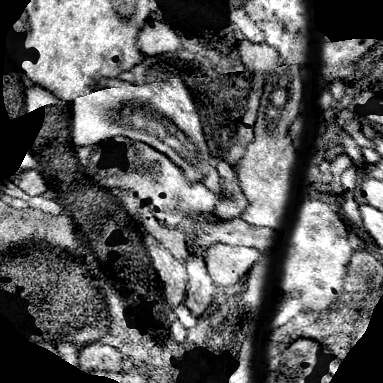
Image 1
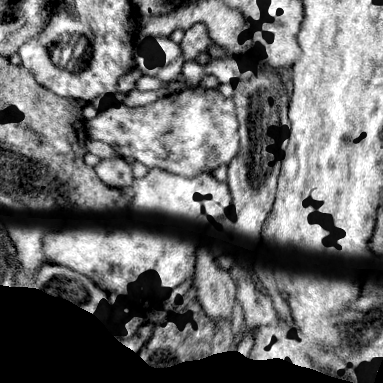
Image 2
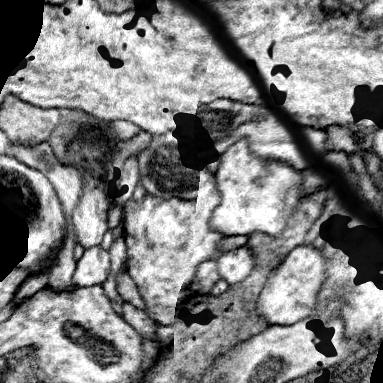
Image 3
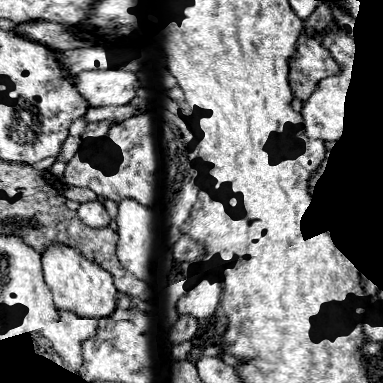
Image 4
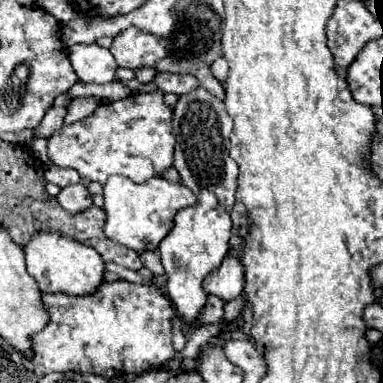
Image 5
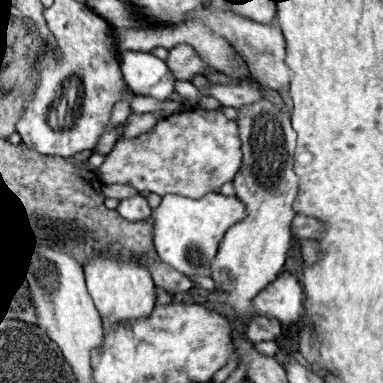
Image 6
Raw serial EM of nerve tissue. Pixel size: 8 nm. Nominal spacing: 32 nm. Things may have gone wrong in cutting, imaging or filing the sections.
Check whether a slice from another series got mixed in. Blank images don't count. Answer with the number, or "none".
1

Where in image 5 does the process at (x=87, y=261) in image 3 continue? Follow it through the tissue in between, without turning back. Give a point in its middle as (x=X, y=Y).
(x=93, y=65)

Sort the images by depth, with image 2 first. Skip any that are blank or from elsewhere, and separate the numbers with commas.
2, 6, 4, 5, 3

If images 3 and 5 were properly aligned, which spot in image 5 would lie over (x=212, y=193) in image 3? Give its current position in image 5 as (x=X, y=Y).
(x=145, y=176)

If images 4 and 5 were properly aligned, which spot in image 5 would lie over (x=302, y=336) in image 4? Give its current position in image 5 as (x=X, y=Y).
(x=309, y=326)

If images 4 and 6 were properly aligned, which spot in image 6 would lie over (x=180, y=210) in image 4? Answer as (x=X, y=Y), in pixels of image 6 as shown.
(x=289, y=191)

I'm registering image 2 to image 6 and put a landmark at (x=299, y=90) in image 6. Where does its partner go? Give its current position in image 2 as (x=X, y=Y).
(x=302, y=73)

